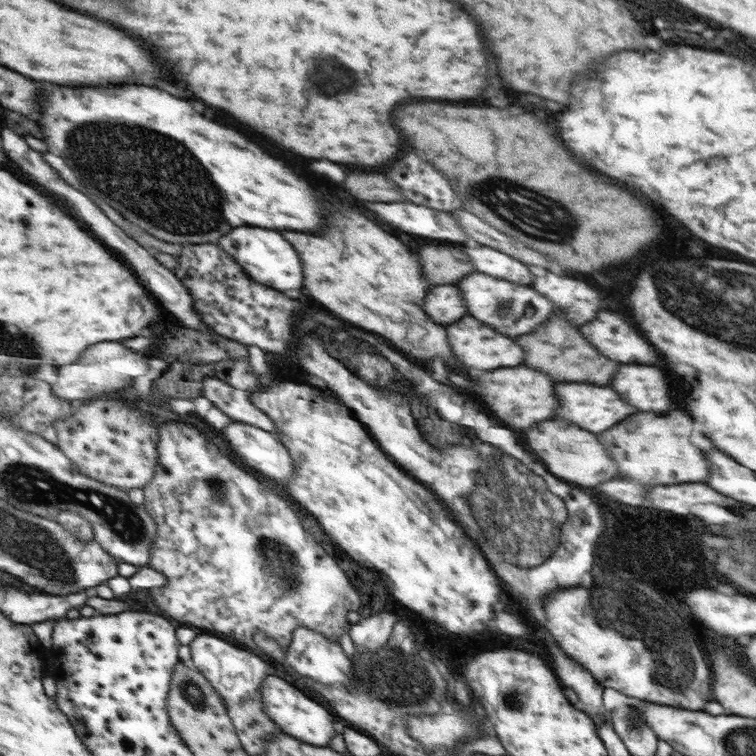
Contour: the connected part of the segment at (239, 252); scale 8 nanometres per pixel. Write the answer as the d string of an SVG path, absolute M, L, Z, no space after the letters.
M234 228L230 234L226 234L216 244L226 250L228 255L234 257L235 262L241 264L246 274L258 283L264 283L276 290L298 290L304 286L302 276L302 264L296 254L296 250L284 240L284 236L276 230L262 230L262 228Z

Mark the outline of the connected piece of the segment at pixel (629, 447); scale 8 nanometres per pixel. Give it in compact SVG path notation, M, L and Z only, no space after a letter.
M672 410L664 414L642 412L624 420L630 422L622 422L604 433L598 433L598 438L602 436L602 445L606 444L610 457L616 461L616 478L628 478L648 483L652 487L687 482L704 483L710 476L710 462L706 454L690 440L694 420L686 410Z

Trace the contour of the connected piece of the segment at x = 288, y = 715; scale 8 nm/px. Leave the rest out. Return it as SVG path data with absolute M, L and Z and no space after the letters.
M282 674L278 678L276 675L270 675L270 682L266 682L266 706L270 706L270 714L274 714L273 722L278 723L282 732L306 744L328 746L328 742L336 736L334 716L324 706L320 706L318 702L314 702L312 698L284 682Z

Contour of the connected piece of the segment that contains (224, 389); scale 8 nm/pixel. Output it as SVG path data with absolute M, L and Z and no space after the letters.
M218 378L202 380L202 393L233 421L255 426L277 436L276 425L262 409L250 401L250 393Z

